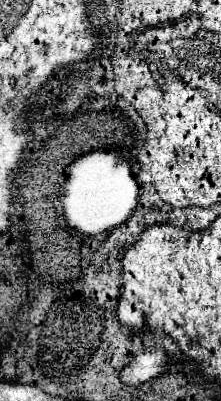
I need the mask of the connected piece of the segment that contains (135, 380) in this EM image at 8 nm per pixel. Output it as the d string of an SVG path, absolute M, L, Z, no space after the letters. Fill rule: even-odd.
M162 349L142 351L134 357L134 361L120 373L120 379L128 385L138 385L148 379L154 379L162 373L162 367L166 365L166 353Z

